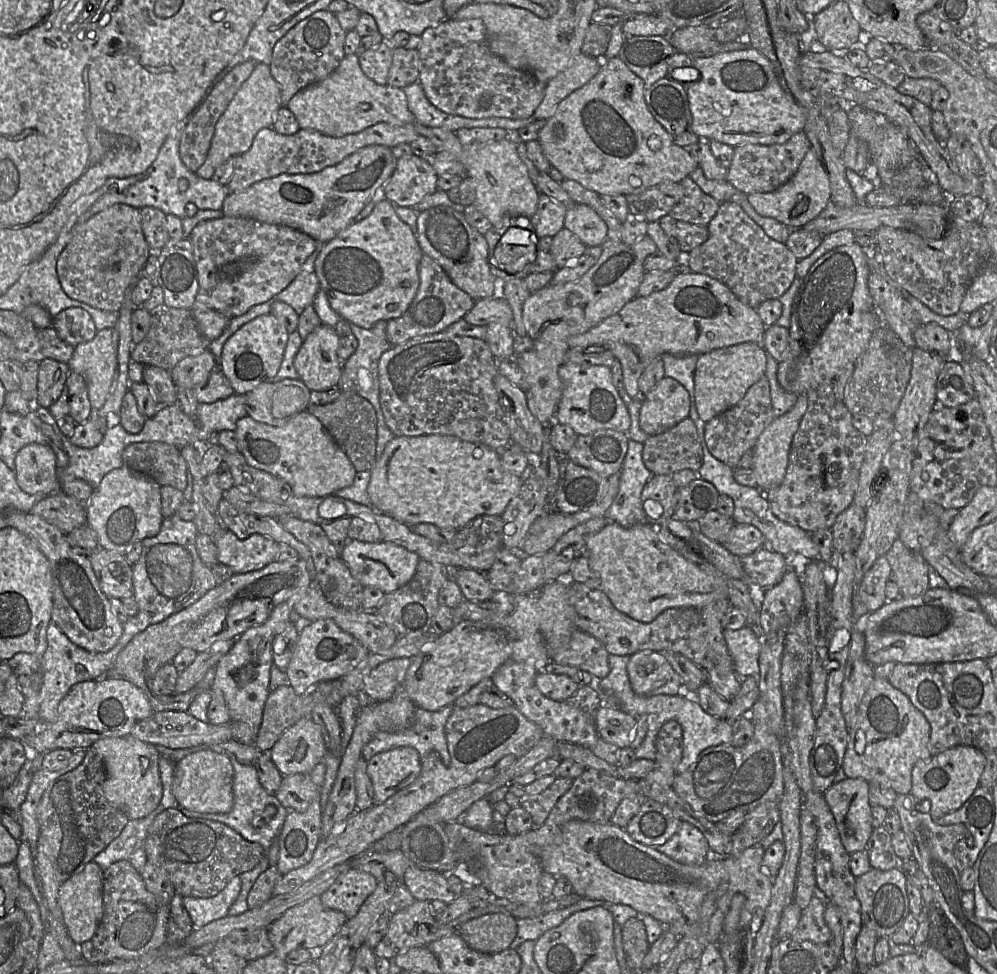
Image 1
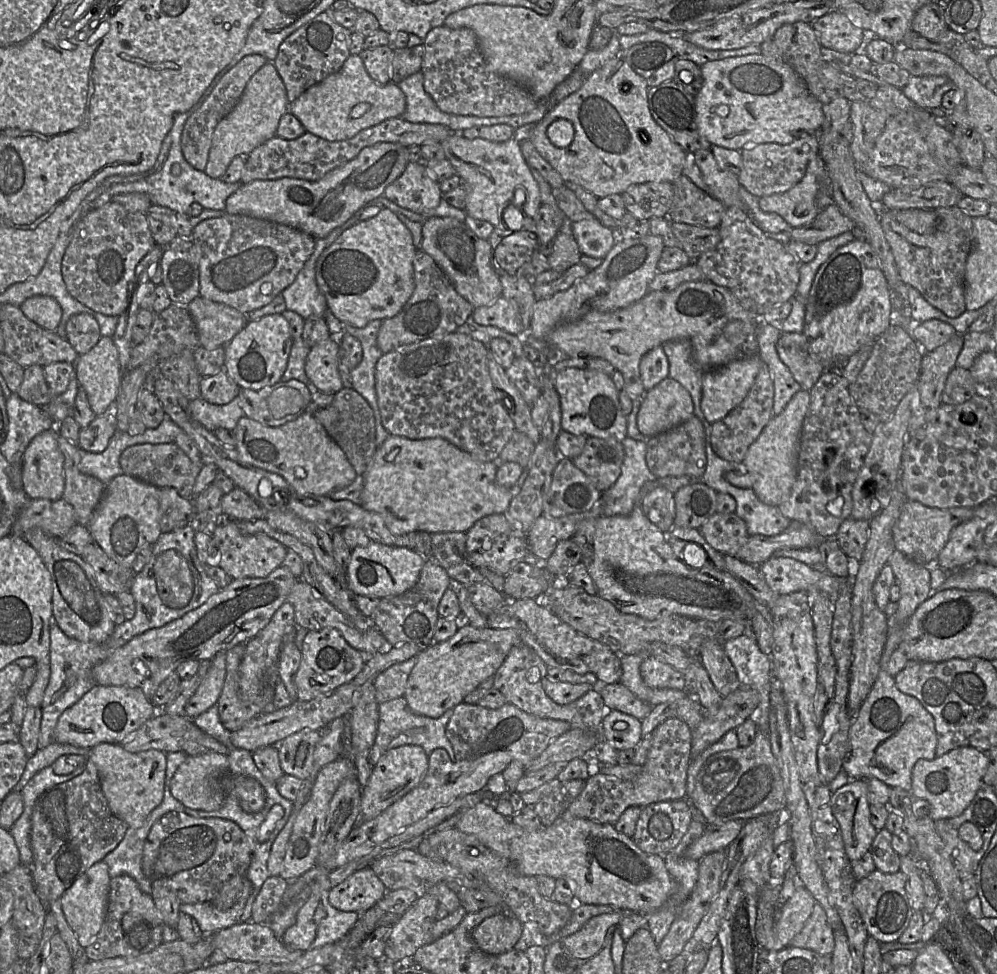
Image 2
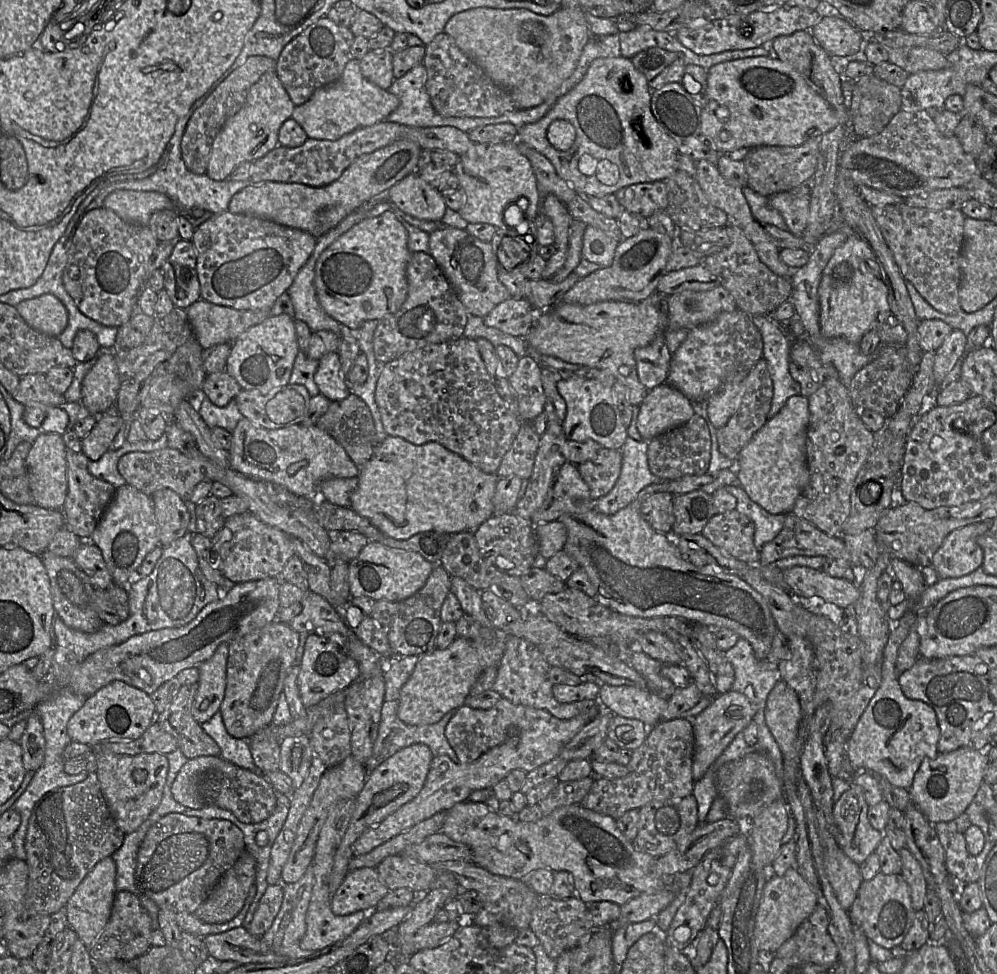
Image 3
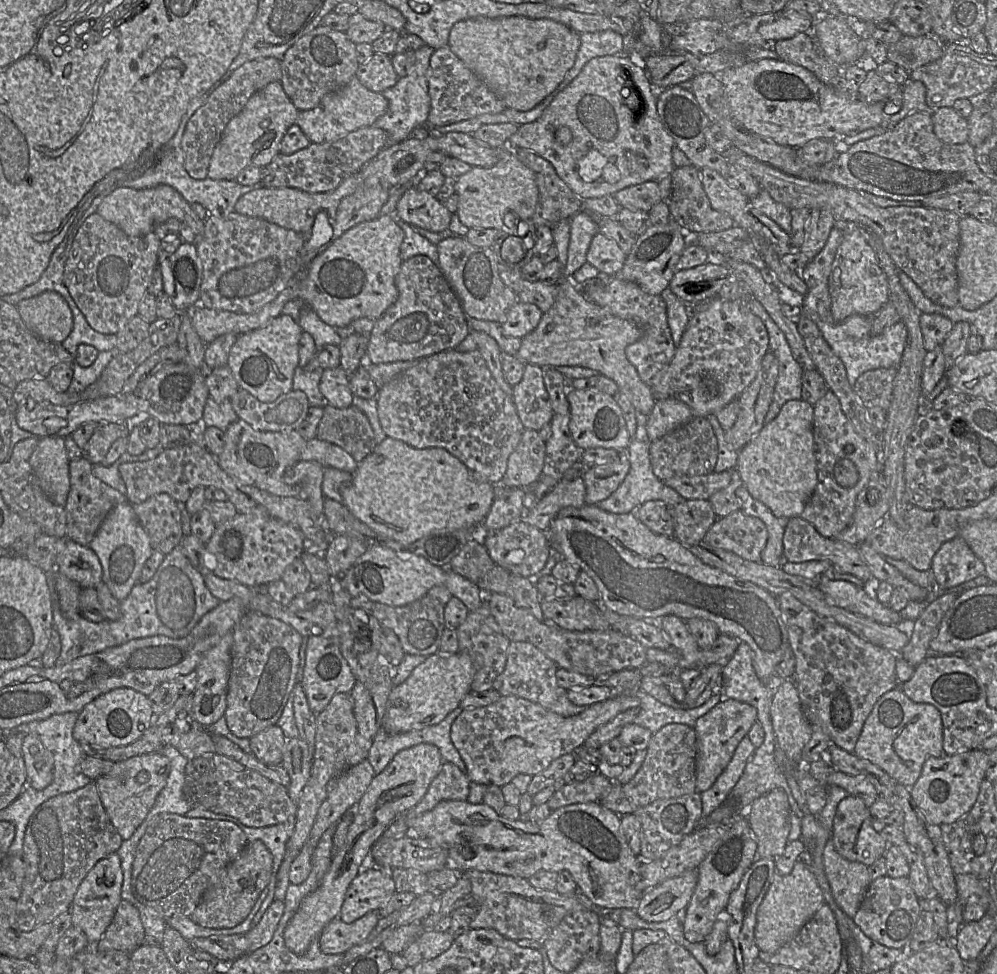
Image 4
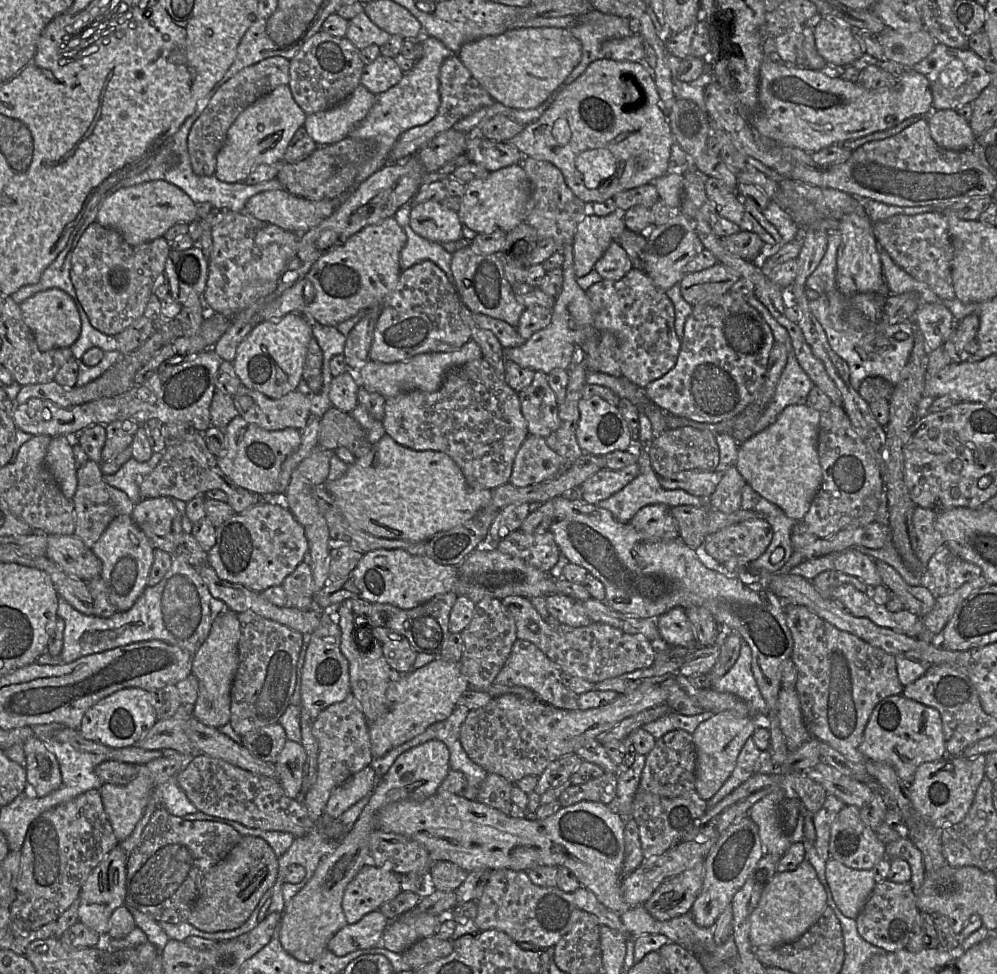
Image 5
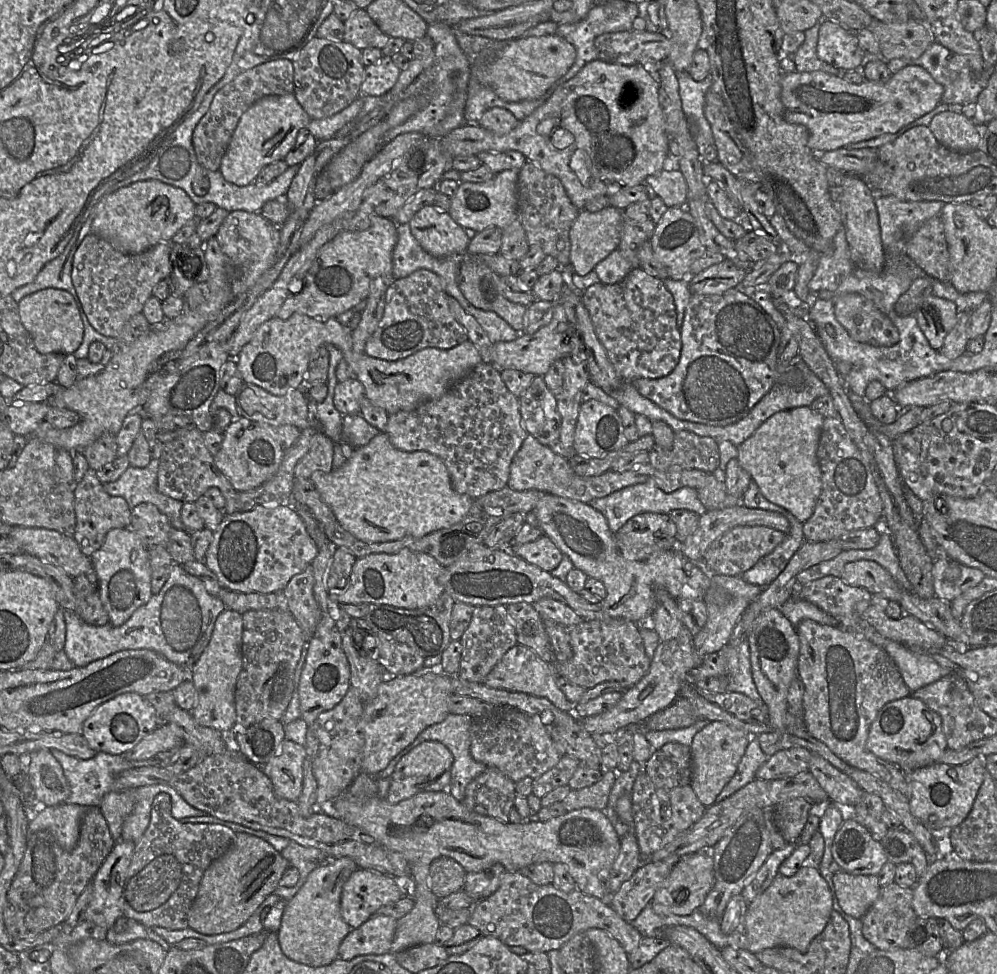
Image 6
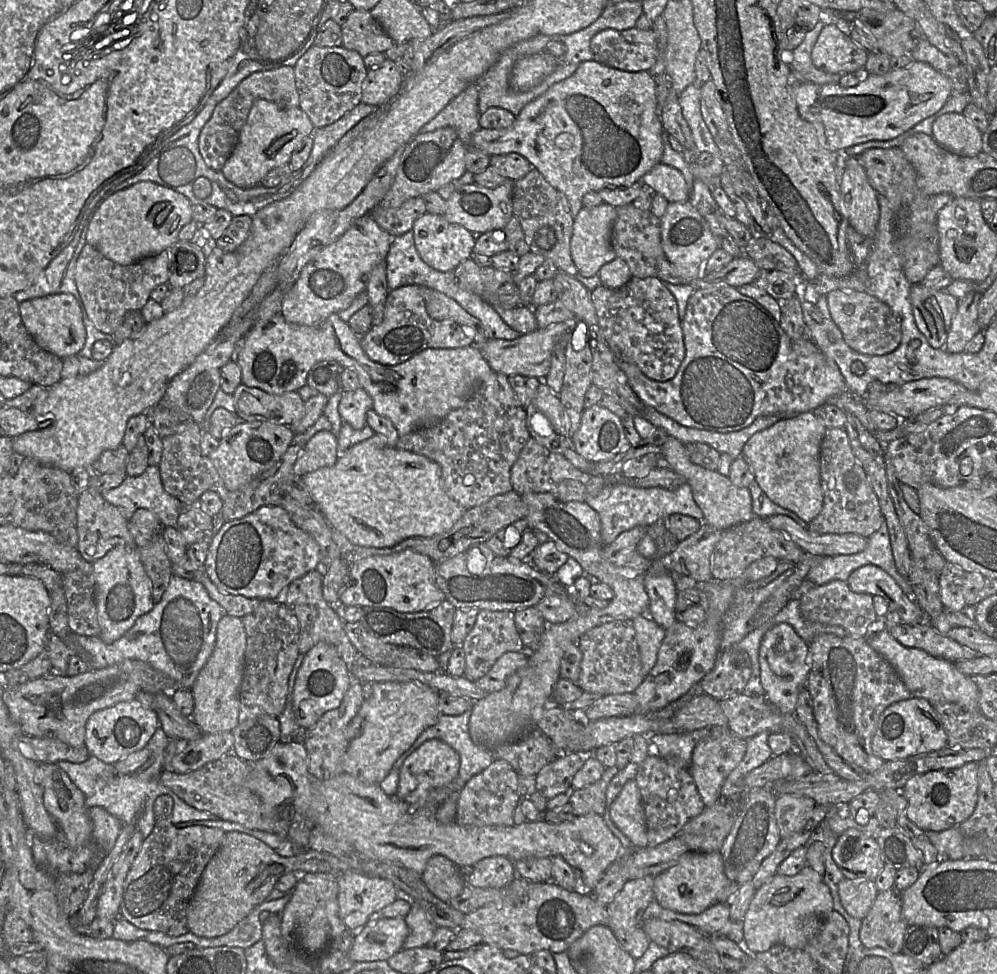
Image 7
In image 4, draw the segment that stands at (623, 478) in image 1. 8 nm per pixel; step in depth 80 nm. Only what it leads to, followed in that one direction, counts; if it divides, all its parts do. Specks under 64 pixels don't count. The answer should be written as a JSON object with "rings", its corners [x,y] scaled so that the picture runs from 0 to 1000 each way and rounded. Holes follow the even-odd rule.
{"rings":[[[632,450],[627,463],[632,476],[631,485],[622,499],[610,511],[597,517],[600,522],[617,528],[627,528],[637,526],[644,517],[654,513],[663,513],[673,520],[678,520],[688,514],[688,512],[681,508],[676,502],[667,498],[667,496],[660,492],[655,486],[651,471],[650,454],[642,454],[637,450]]]}

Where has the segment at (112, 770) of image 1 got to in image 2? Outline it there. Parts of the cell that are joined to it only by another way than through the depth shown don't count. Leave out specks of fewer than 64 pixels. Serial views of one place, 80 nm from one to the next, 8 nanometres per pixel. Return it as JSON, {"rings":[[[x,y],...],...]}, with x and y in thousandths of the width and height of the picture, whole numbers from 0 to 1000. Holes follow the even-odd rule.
{"rings":[[[100,763],[90,768],[87,778],[93,781],[98,791],[101,809],[110,832],[128,849],[140,849],[161,825],[165,807],[166,773],[156,769],[130,773],[122,764]]]}

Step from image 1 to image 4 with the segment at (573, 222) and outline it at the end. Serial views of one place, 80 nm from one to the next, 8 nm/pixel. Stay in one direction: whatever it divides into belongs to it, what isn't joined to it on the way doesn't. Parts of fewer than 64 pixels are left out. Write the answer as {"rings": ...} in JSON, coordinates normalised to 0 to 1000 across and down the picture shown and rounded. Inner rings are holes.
{"rings":[[[600,238],[594,245],[588,262],[588,269],[598,274],[603,281],[617,282],[628,266],[619,248]]]}

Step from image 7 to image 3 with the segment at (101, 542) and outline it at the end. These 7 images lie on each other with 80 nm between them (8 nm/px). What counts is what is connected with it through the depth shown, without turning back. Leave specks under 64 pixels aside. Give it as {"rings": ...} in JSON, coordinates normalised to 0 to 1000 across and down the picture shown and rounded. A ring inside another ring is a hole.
{"rings":[[[66,460],[67,473],[67,508],[62,521],[65,541],[82,554],[90,554],[93,545],[111,515],[116,501],[102,492],[98,492],[88,484],[89,470],[82,464],[74,464]]]}

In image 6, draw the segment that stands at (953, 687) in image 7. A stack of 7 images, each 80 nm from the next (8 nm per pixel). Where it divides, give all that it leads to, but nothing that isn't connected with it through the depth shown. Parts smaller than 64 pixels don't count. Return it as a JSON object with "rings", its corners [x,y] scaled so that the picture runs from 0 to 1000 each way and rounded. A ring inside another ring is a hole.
{"rings":[[[890,656],[885,665],[898,680],[914,710],[954,691],[928,670],[920,670],[908,661]]]}

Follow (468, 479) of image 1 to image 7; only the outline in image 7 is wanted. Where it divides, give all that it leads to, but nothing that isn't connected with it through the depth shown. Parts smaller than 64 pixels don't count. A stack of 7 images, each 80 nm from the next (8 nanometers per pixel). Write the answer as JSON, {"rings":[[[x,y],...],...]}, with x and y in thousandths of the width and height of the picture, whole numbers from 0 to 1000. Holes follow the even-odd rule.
{"rings":[[[376,445],[374,449],[354,457],[334,478],[302,490],[332,542],[338,543],[359,561],[387,563],[409,552],[436,550],[452,543],[468,524],[447,507],[439,475],[427,468],[392,459],[384,446]]]}

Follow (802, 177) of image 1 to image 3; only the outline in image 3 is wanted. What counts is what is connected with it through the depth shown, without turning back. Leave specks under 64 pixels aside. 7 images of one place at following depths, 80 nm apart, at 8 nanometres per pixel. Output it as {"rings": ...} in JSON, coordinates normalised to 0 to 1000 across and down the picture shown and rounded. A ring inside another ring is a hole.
{"rings":[[[814,184],[792,196],[778,198],[771,202],[771,209],[786,224],[790,236],[804,242],[811,224]]]}

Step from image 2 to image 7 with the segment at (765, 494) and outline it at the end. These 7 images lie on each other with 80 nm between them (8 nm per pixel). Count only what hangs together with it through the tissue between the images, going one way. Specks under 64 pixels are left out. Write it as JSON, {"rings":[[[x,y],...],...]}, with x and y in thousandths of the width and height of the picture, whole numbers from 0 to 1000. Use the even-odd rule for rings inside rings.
{"rings":[[[807,423],[784,429],[773,438],[759,444],[748,454],[744,463],[744,469],[752,477],[757,493],[768,509],[809,537],[820,530],[825,520],[822,462],[828,441],[815,423]]]}

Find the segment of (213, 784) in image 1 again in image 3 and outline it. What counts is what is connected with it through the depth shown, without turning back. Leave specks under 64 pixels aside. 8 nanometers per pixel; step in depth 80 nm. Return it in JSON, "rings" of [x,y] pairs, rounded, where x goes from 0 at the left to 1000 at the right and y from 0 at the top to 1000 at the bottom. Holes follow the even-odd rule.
{"rings":[[[201,776],[189,779],[172,807],[174,819],[190,831],[206,829],[208,825],[200,811],[201,800],[222,780],[225,779],[221,776]]]}

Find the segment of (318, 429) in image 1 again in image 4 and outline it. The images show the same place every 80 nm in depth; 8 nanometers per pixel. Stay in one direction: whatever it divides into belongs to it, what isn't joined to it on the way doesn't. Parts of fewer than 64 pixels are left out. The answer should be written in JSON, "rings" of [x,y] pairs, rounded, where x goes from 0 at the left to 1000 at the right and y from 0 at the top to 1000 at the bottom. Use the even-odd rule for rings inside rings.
{"rings":[[[238,430],[226,443],[225,462],[218,469],[222,480],[236,495],[257,499],[279,509],[300,509],[302,499],[286,494],[287,483],[299,473],[318,473],[325,479],[335,479],[354,486],[359,475],[344,460],[318,449],[306,451],[298,440],[291,443],[261,443],[243,430]]]}

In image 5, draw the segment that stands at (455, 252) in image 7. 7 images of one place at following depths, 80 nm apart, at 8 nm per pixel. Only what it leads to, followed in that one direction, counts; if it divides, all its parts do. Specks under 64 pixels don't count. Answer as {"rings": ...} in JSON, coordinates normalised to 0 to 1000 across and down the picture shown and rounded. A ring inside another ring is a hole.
{"rings":[[[437,206],[410,208],[409,229],[417,240],[436,249],[455,248],[464,244],[463,229],[458,218]]]}

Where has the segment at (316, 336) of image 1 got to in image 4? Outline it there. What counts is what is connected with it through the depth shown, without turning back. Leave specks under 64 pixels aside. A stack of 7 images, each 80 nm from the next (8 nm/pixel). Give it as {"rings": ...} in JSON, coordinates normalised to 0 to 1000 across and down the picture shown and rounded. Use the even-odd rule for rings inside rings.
{"rings":[[[343,377],[325,379],[320,398],[329,415],[337,419],[348,419],[354,414],[354,402],[349,385]]]}

